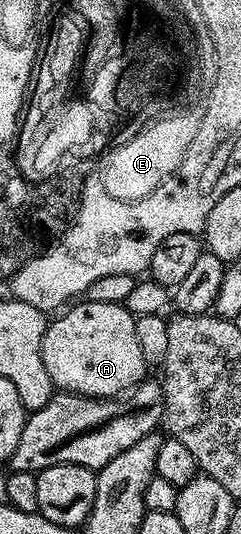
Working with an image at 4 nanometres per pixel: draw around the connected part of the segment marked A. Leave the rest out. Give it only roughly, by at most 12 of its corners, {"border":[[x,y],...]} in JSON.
{"border":[[79,302],[47,324],[63,393],[111,399],[144,382],[136,316]]}

